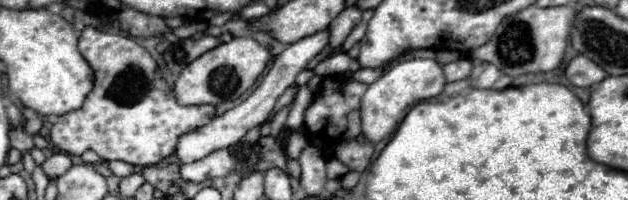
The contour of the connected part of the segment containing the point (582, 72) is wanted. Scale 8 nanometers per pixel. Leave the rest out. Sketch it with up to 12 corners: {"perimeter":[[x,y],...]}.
{"perimeter":[[579,54],[565,68],[573,86],[599,84],[607,74]]}

